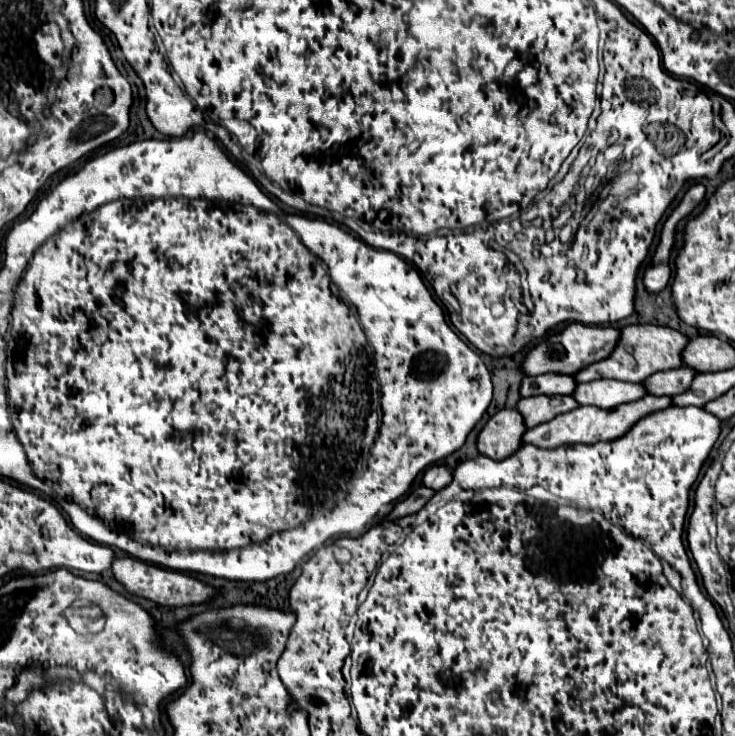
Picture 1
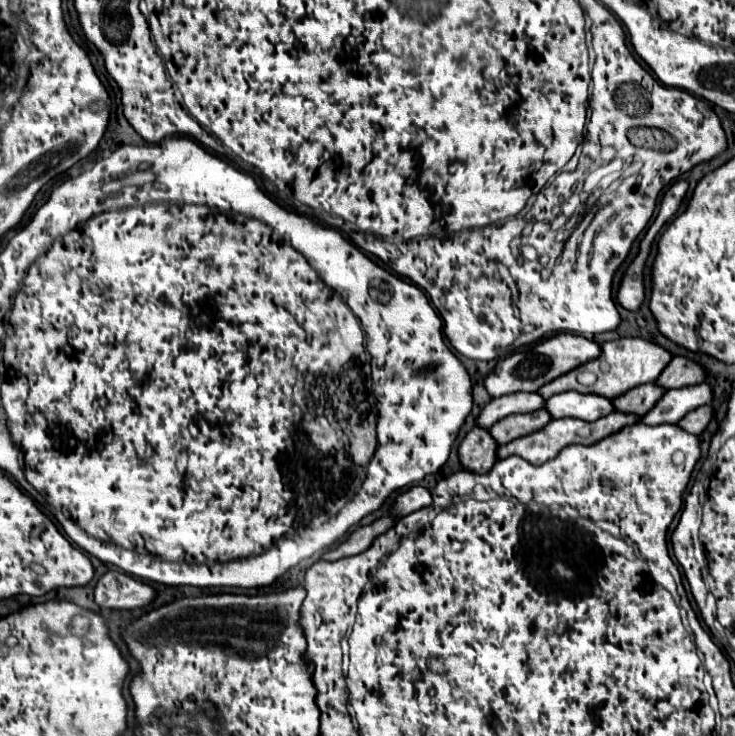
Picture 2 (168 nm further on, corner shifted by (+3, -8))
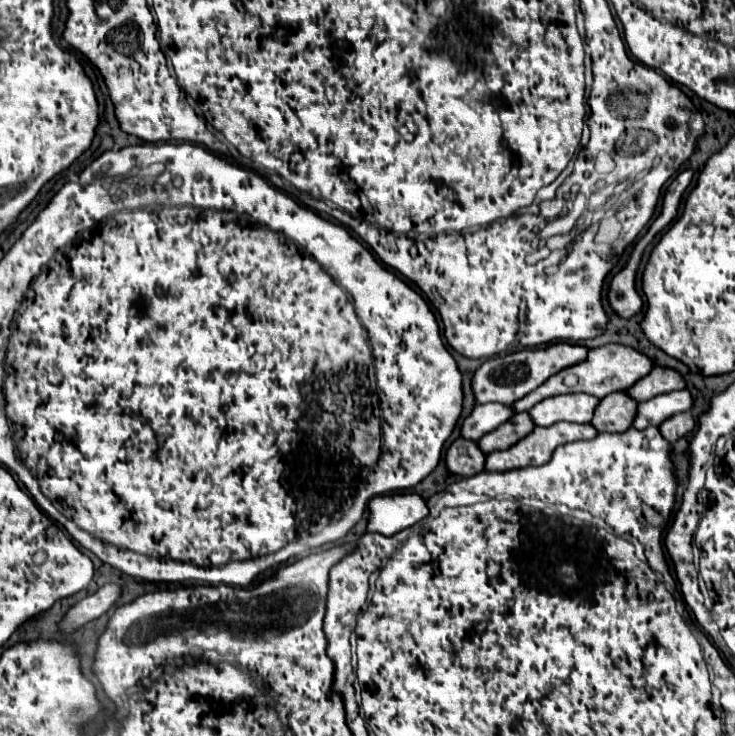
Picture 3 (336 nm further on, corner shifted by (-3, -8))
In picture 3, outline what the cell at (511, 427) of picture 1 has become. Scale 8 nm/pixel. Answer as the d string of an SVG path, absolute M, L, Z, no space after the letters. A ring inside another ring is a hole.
M457 438L445 456L447 468L457 476L475 476L485 470L485 458L487 454L479 448L475 440Z

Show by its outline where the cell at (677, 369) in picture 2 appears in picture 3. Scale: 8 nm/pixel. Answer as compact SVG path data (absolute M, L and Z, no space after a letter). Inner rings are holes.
M657 366L627 392L629 392L629 396L635 396L637 400L645 402L645 400L651 400L665 392L683 390L685 386L687 386L685 378L677 370L667 368L667 366Z

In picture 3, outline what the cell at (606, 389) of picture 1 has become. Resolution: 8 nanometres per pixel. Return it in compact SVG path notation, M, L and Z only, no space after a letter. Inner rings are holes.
M565 394L565 396L547 398L539 404L535 404L529 410L529 414L537 426L551 426L551 424L561 422L561 420L589 424L597 406L599 406L599 400L595 396Z

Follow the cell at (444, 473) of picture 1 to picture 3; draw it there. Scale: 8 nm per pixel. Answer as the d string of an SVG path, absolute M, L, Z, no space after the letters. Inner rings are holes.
M419 494L377 496L371 500L369 510L371 516L367 530L379 532L383 536L393 536L429 514L425 498Z

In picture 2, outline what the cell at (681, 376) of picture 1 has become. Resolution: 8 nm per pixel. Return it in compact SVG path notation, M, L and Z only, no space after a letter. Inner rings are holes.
M643 384L643 386L637 386L617 398L613 398L613 408L615 408L615 412L643 416L655 406L655 402L663 396L663 392L665 390L659 388L657 384Z

